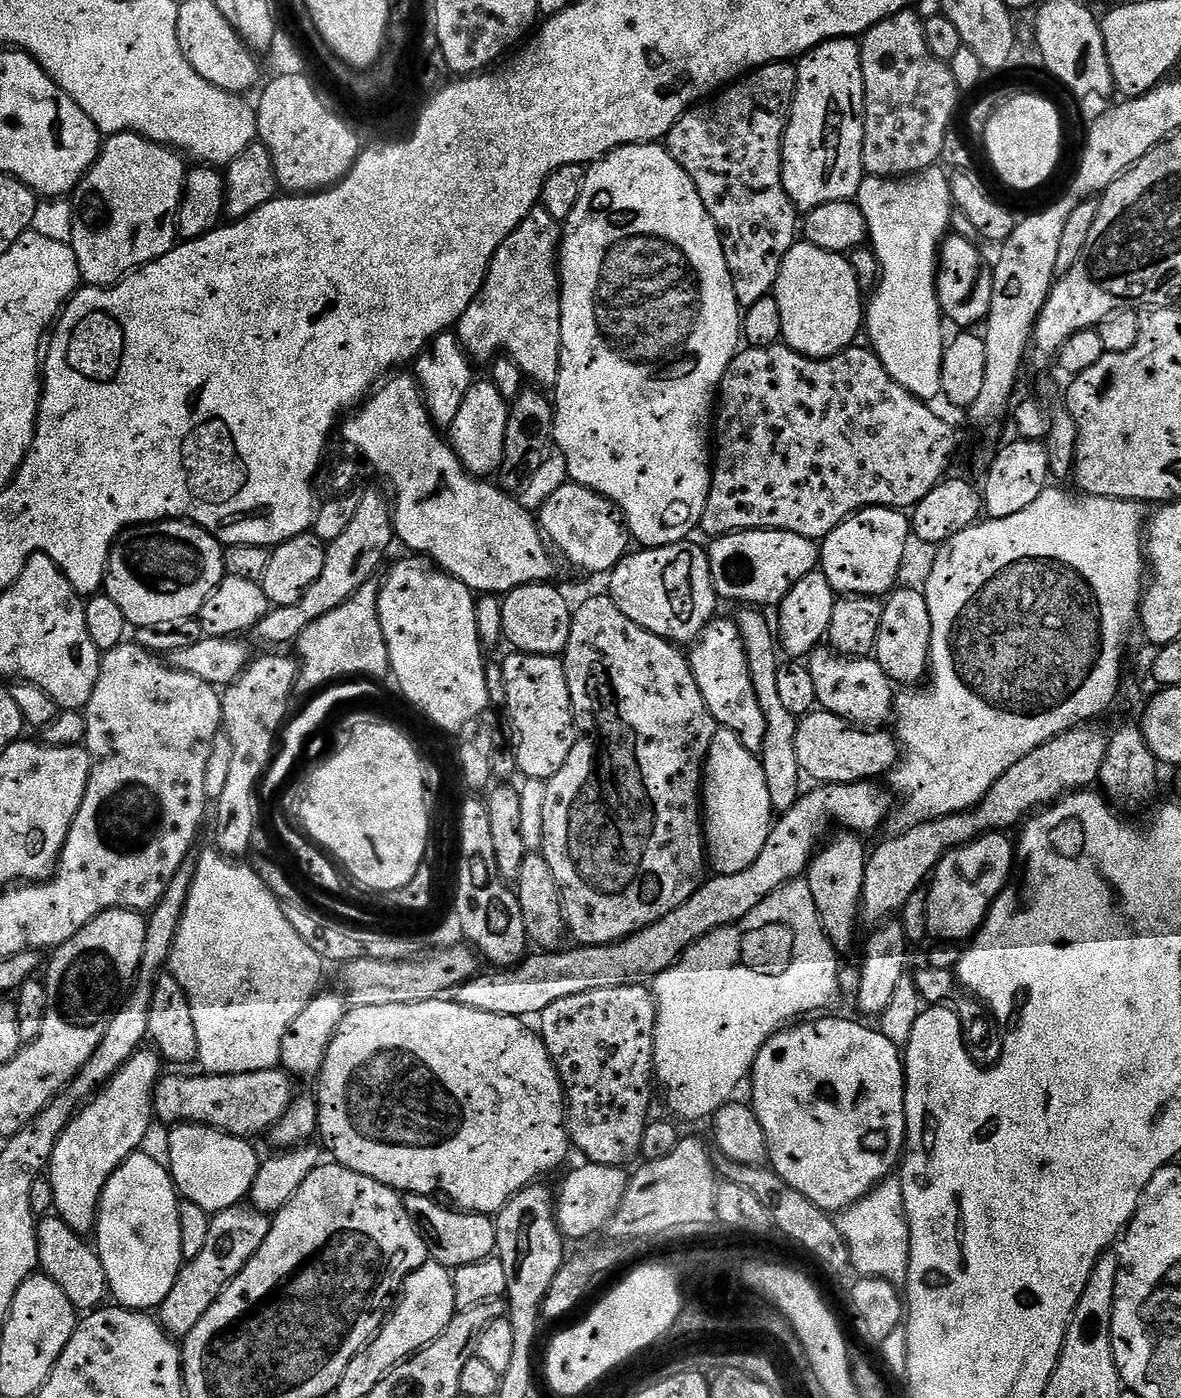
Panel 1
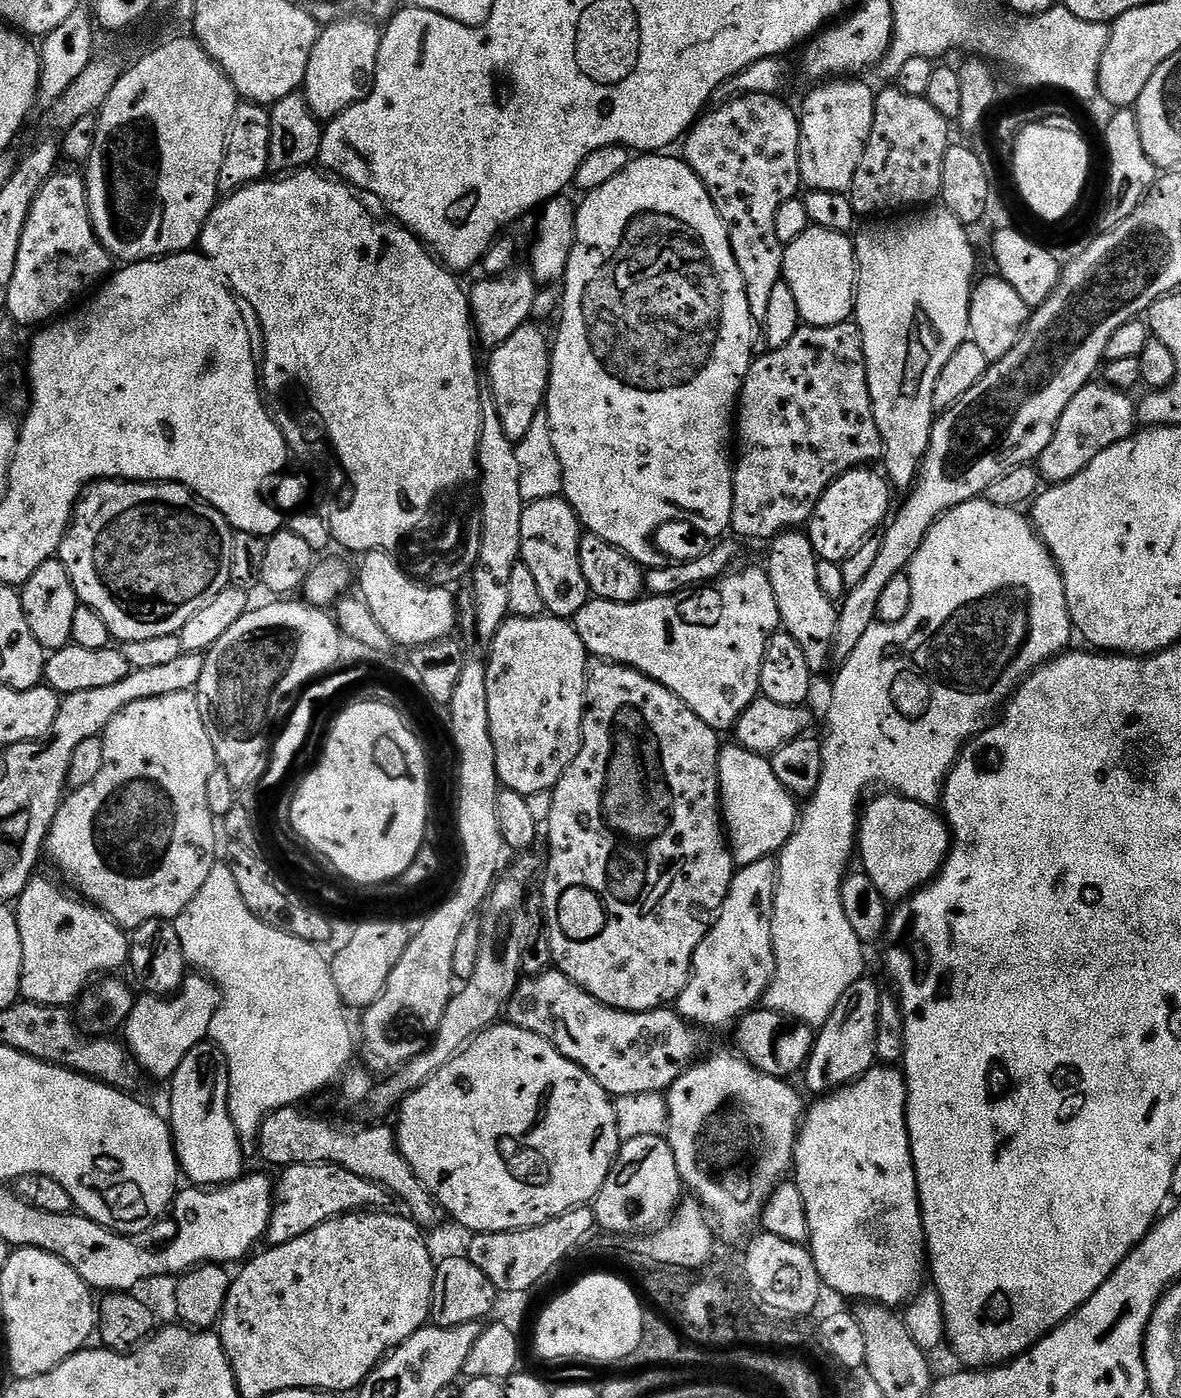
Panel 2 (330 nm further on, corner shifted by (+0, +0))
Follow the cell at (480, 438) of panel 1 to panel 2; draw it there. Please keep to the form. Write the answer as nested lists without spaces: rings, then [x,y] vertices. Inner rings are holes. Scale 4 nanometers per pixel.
[[[532,322],[523,324],[518,330],[514,330],[514,334],[510,334],[510,338],[506,338],[506,342],[502,342],[502,346],[491,349],[489,355],[492,357],[488,360],[486,386],[494,396],[494,406],[498,410],[498,418],[502,420],[502,430],[506,430],[506,438],[510,438],[514,442],[526,438],[526,433],[533,425],[534,418],[546,404],[548,375],[552,369],[552,357],[550,355],[550,340],[549,337],[548,340],[544,337],[543,330],[545,330],[543,327]]]

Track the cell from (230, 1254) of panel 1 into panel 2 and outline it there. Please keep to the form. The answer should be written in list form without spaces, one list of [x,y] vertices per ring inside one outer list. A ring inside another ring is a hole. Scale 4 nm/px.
[[[290,1164],[274,1184],[274,1200],[272,1217],[266,1237],[269,1245],[275,1246],[294,1242],[294,1238],[302,1238],[310,1230],[314,1230],[322,1222],[333,1220],[335,1216],[347,1216],[350,1212],[376,1210],[390,1200],[389,1193],[380,1184],[362,1178],[358,1174],[350,1174],[337,1164]]]

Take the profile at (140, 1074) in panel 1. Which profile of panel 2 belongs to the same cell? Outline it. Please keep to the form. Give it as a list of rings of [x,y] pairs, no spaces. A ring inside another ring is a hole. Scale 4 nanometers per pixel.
[[[192,974],[185,979],[179,992],[171,998],[161,998],[151,994],[144,994],[133,1003],[128,1023],[124,1025],[122,1032],[126,1037],[129,1052],[132,1053],[135,1063],[138,1065],[141,1073],[153,1076],[156,1080],[171,1081],[172,1076],[182,1066],[182,1058],[194,1050],[194,1046],[205,1043],[209,1039],[212,1030],[212,1019],[220,1006],[220,993],[211,980],[200,974]]]

